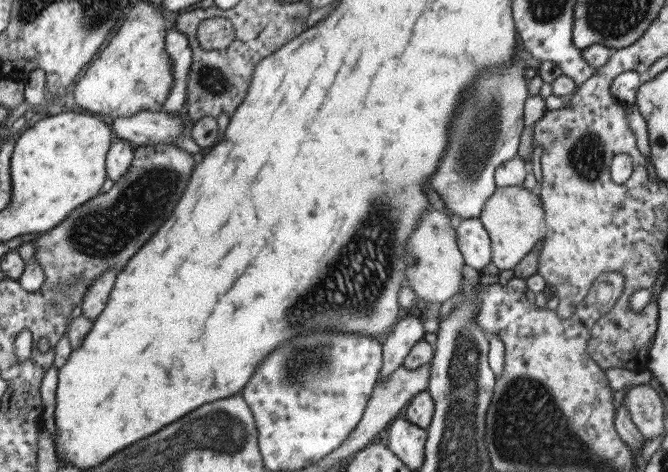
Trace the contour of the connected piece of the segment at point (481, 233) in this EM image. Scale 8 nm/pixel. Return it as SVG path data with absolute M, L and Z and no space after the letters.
M467 218L455 222L455 236L464 264L480 271L491 262L488 234L479 218Z

